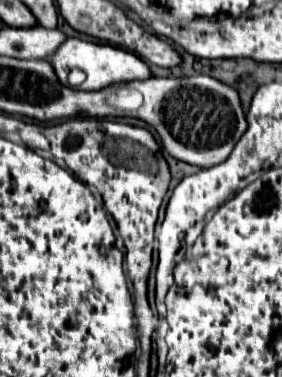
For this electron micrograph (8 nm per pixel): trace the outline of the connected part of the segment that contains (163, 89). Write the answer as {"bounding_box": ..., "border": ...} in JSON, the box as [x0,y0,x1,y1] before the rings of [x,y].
{"bounding_box":[130,74,248,168],"border":[[[206,74],[188,78],[150,78],[146,82],[130,82],[130,88],[142,94],[142,106],[130,112],[156,128],[166,152],[182,162],[210,168],[220,164],[246,132],[248,122],[238,92]]]}

